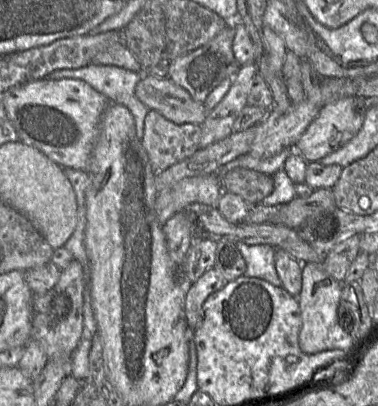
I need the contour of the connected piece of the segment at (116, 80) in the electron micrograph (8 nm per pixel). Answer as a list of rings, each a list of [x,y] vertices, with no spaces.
[[[92,65],[78,69],[63,69],[47,76],[51,80],[78,79],[85,81],[96,91],[106,96],[110,103],[121,104],[129,109],[134,122],[136,135],[142,139],[144,120],[149,109],[136,97],[135,87],[143,74],[113,65]]]

